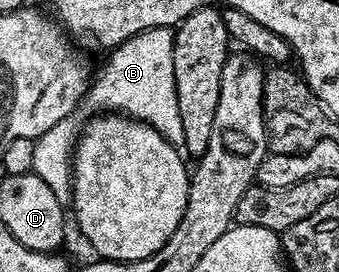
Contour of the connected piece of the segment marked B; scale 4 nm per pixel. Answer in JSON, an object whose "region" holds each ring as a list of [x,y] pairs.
{"region":[[[156,27],[147,29],[125,43],[108,52],[109,60],[101,67],[101,72],[93,79],[93,88],[89,91],[85,103],[93,113],[120,113],[131,119],[138,119],[153,127],[160,135],[174,145],[184,141],[182,118],[179,117],[179,106],[176,100],[174,66],[172,65],[174,28]]]}

